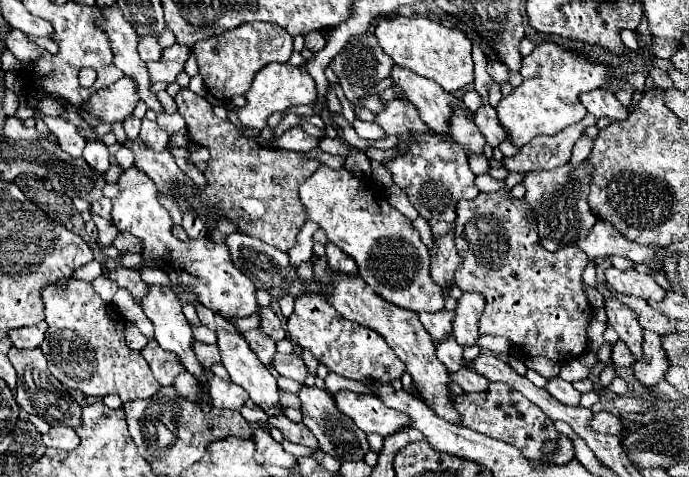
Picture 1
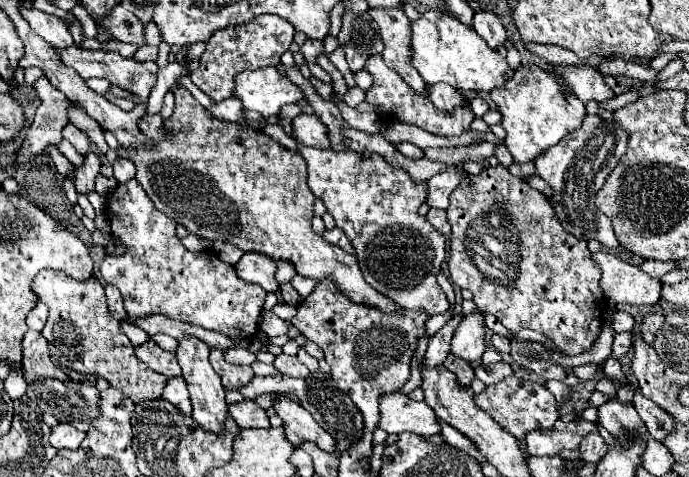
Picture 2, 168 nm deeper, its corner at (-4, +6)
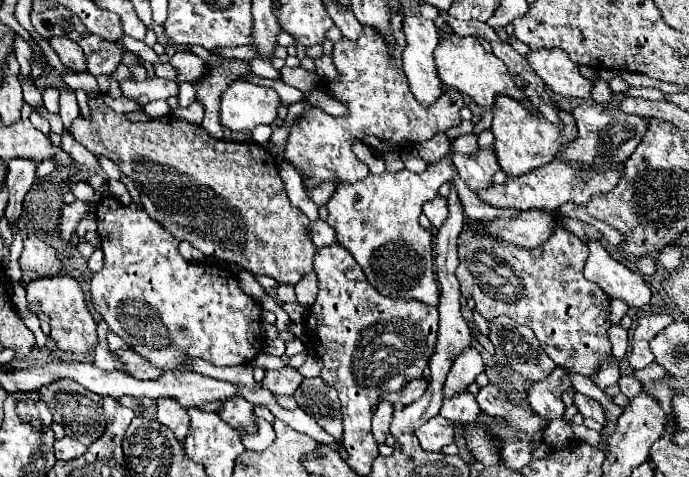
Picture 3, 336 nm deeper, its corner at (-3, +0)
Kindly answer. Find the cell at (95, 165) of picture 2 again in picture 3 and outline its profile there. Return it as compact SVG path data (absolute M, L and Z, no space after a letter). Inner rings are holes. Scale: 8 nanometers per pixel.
M74 201L72 205L62 209L62 217L60 217L60 237L62 241L68 245L72 239L72 233L76 231L80 219L86 215L88 211L88 203L84 201Z

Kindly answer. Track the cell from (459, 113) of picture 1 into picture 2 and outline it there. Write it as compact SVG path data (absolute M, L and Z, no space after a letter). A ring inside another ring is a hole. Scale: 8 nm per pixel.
M431 85L427 91L429 91L431 103L445 113L453 113L457 105L465 105L465 109L471 109L471 103L451 85Z

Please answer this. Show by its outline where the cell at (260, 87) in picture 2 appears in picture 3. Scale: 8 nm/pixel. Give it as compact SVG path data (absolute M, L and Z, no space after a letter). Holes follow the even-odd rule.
M234 81L220 95L220 123L224 129L244 133L256 125L270 125L280 107L274 89L258 87L246 81Z

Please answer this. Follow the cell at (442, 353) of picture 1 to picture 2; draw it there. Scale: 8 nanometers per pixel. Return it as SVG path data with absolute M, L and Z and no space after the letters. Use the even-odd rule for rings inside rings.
M453 353L445 359L445 367L449 369L449 371L453 371L455 375L457 375L457 379L459 379L459 383L461 385L465 385L465 387L469 387L469 383L473 381L473 367L469 365L469 361L461 361L461 359L457 359L457 357L453 357Z

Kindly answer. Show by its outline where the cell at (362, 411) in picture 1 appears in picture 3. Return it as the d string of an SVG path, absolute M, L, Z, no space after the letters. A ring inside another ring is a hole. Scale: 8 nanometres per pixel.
M436 415L418 429L418 441L424 451L442 451L442 447L454 441L454 427L442 415Z

